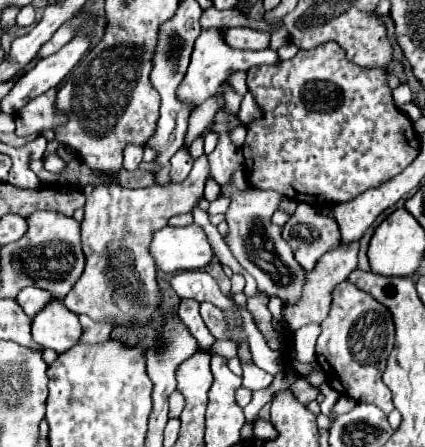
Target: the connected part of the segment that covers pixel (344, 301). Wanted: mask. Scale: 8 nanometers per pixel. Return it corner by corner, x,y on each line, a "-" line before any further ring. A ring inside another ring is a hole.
347,279
335,287
331,297
331,311
321,323
321,335
317,337
317,361
327,375
327,383
357,403
373,403
389,415
395,407
381,375
395,343
391,313

